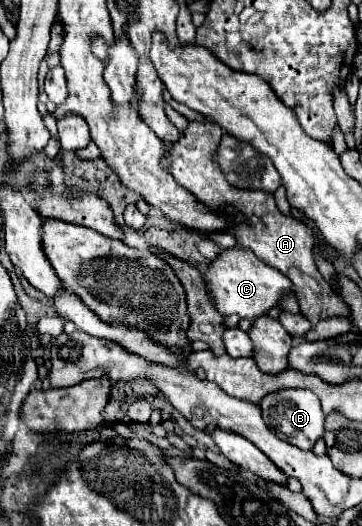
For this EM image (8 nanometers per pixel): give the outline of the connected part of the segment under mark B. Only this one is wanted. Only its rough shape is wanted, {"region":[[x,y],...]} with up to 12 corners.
{"region":[[307,389],[261,401],[267,427],[303,451],[325,433],[321,403]]}

